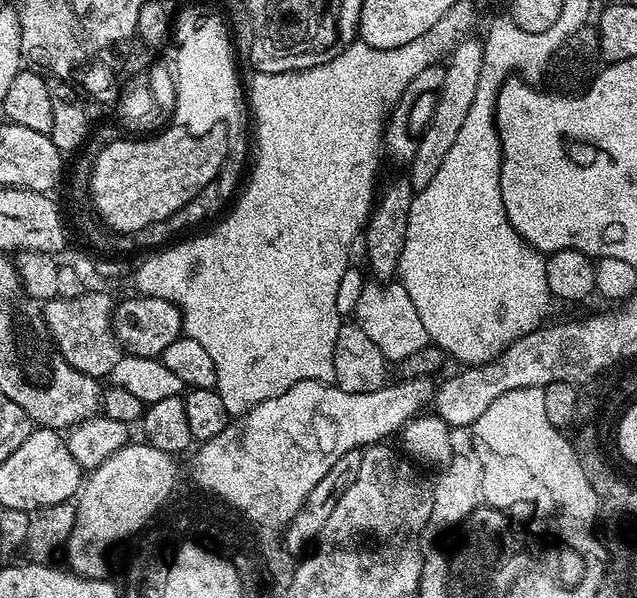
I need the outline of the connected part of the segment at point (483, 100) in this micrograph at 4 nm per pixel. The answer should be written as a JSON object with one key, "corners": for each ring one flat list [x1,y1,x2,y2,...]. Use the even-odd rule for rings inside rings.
{"corners":[[489,86,475,90,467,122,459,130,439,174,412,197,405,249,401,255,400,283,405,285,429,339,465,366,487,364,522,336,542,327,551,293,547,286,546,257,526,244,509,220,503,202,503,153,495,123,495,92]]}

